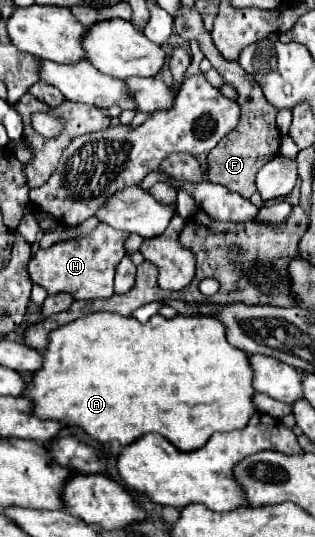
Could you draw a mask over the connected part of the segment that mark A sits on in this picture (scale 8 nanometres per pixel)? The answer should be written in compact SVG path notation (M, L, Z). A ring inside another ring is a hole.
M95 312L95 314L87 314L83 318L77 318L69 324L59 326L57 330L53 330L49 334L49 346L43 352L43 364L37 372L31 374L29 384L25 386L25 392L21 392L23 398L29 398L33 404L33 416L41 418L41 420L55 420L61 422L63 426L79 426L81 430L87 432L87 436L91 440L97 440L101 444L109 444L113 440L117 440L121 446L131 444L133 440L137 440L139 436L147 434L147 432L155 432L161 434L163 438L167 438L177 450L181 452L191 452L201 448L211 434L215 432L231 432L231 430L239 430L249 422L249 416L253 412L257 412L257 408L251 404L251 396L253 396L253 386L251 386L251 366L247 362L247 354L233 348L227 338L225 338L225 328L217 318L211 316L183 316L177 314L175 318L163 318L159 314L151 316L145 324L137 322L133 316L119 316L115 312Z

